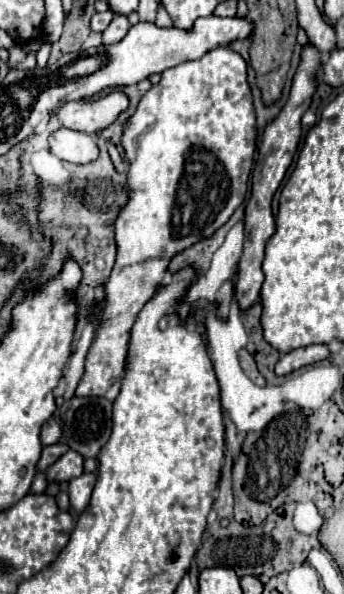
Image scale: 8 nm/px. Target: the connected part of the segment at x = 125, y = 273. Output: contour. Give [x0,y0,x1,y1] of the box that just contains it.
[77,47,257,397]

